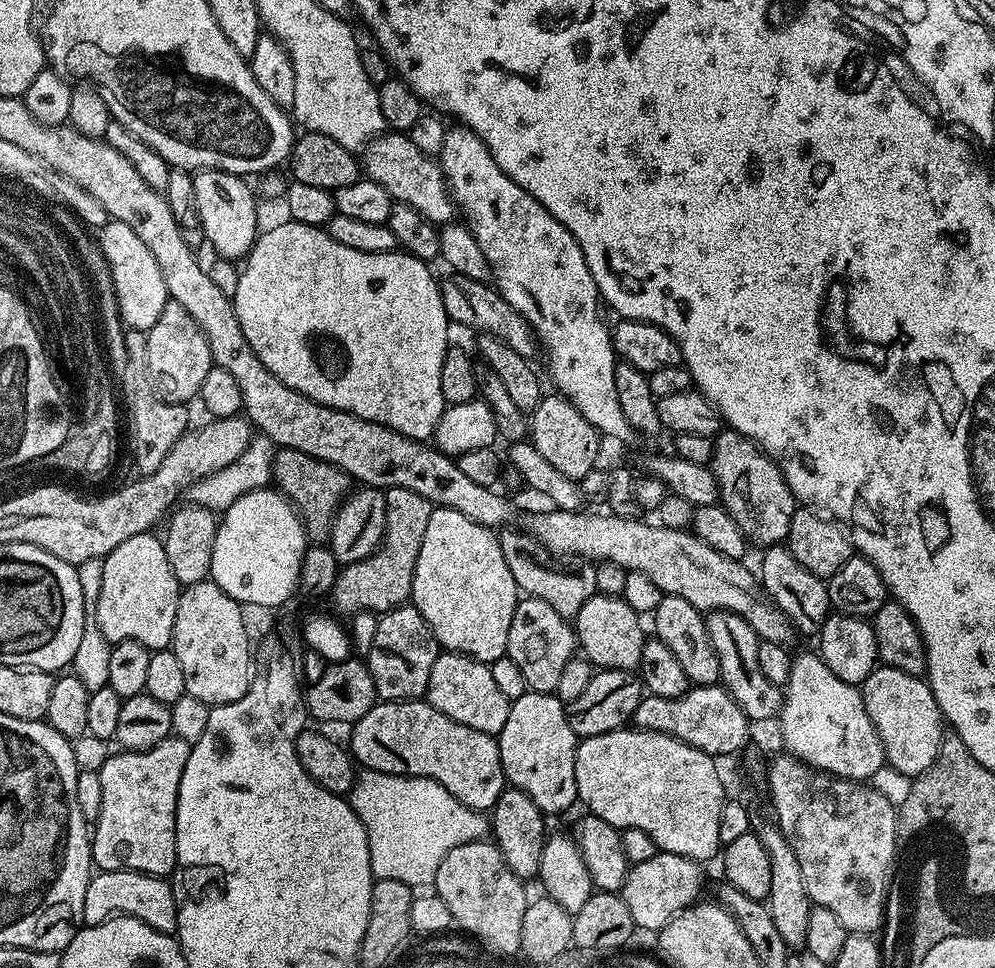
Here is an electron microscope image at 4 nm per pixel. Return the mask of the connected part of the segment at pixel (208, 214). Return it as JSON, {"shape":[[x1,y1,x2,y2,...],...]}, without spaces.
{"shape":[[201,170,193,175,194,195,198,201,200,228,204,231,207,247,212,247,220,256,228,260,239,261,247,257,249,250,256,245,258,227,256,228,257,193,248,185,243,176,232,172,213,172]]}

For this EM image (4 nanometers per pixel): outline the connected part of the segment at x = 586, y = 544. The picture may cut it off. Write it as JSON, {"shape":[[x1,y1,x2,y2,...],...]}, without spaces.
{"shape":[[547,510,548,512,536,512,529,518,526,524,527,531,533,536,542,547,547,548,553,556,557,558,583,558,589,562,614,562,622,566,628,572,637,572,638,574,647,574,648,577,654,578,658,588,666,596,677,596,686,598,690,606,700,609,707,614,717,610,733,612,742,617,745,622,756,631,756,635,761,640,778,642,779,644,791,645,791,640,798,636,796,628,782,614,782,610,773,600,768,597,764,591,757,573,747,568,747,563,726,558,726,554,718,554,714,546,706,546,696,537,695,532,691,530,670,530,661,526,659,523,647,524,644,518,633,518,627,520,621,516,613,516,600,512,588,512,581,510,578,512,561,512,559,510]]}

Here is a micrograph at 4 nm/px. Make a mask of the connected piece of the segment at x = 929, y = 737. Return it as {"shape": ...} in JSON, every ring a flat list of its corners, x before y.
{"shape":[[878,666,864,679,862,691,866,714,870,714,870,722,874,722,874,730,878,730,878,738,884,747,886,763,907,776,913,778,921,776,934,762,946,735,946,721,940,714,940,707,930,690,927,679,906,674,906,670]]}

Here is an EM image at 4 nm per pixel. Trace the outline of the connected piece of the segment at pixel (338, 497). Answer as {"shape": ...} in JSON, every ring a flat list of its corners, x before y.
{"shape":[[277,447,273,458,272,480,275,487,295,504,309,541,316,546,327,545,336,512,350,492,349,476,330,462,322,462,318,458,310,458,310,454,302,454,302,450]]}

